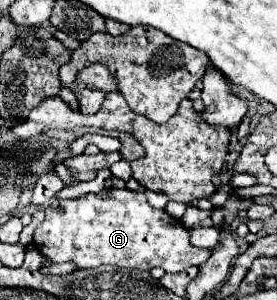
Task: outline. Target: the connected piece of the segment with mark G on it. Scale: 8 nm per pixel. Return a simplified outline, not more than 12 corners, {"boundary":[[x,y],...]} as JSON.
{"boundary":[[142,192],[58,200],[34,246],[76,270],[178,274],[210,256]]}

